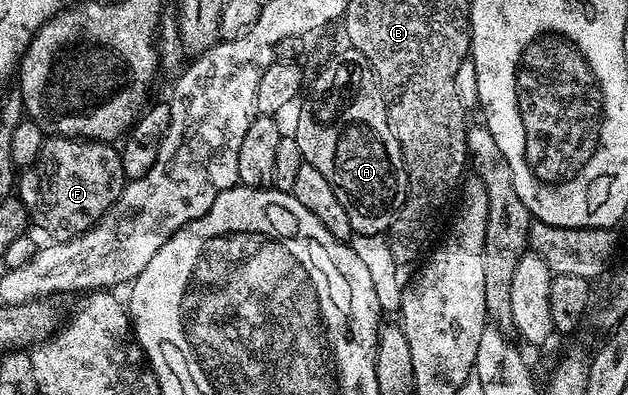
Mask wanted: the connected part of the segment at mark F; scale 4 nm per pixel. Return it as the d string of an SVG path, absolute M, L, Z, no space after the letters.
M50 136L43 141L38 159L21 171L16 182L16 194L25 204L30 221L35 227L38 225L44 233L51 234L49 237L55 242L67 242L93 228L114 207L127 181L117 145Z

